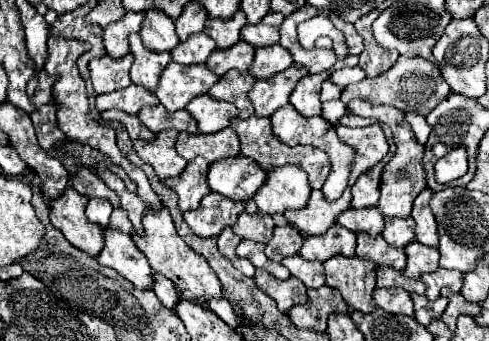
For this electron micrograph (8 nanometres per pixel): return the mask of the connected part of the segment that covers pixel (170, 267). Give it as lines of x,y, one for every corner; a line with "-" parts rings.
162,209
158,213
146,213
142,219
144,225
144,237
140,235
132,235
136,247
148,257
154,273
162,273
166,279
170,279
180,295
180,299
184,301
196,301
202,303
204,307
208,307
210,299
222,299
224,297
224,289
220,279
216,277
216,273
210,269
210,265
206,263
206,259
192,251
182,237
176,233
176,227
172,223
172,217
168,213
168,209

